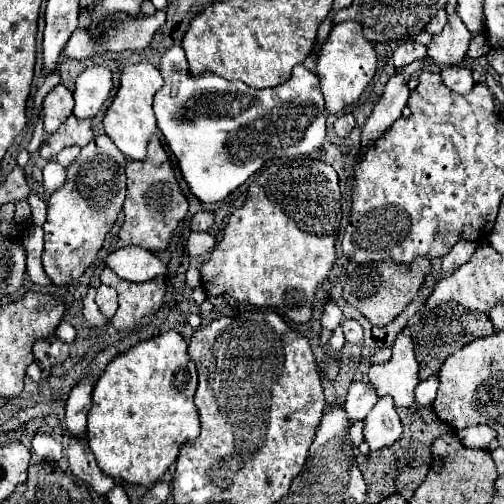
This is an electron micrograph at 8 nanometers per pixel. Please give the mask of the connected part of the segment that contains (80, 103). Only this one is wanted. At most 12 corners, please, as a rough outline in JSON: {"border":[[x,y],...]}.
{"border":[[86,68],[76,78],[74,116],[94,118],[110,98],[112,74]]}

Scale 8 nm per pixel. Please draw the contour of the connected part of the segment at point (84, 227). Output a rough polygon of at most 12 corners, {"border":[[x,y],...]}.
{"border":[[106,134],[48,198],[44,272],[80,278],[126,196],[126,158]]}

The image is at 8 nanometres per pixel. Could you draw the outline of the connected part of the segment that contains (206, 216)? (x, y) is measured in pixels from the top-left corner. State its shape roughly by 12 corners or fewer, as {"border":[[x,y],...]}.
{"border":[[212,212],[194,214],[190,230],[208,232],[214,222]]}

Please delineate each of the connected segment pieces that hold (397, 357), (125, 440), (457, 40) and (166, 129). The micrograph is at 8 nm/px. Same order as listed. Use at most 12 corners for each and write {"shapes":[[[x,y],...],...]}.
{"shapes":[[[400,332],[368,378],[378,398],[414,404],[420,384],[412,338]],[[168,330],[98,378],[88,446],[154,486],[200,434],[196,364]],[[458,14],[426,46],[438,66],[456,66],[472,34]],[[160,60],[154,114],[184,182],[222,202],[324,142],[302,64],[266,90]]]}

